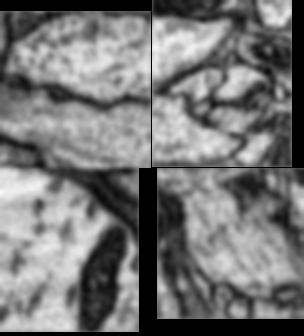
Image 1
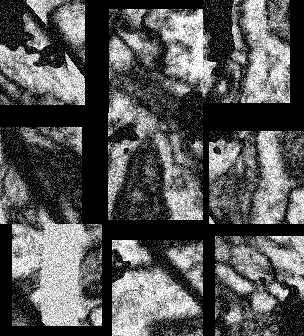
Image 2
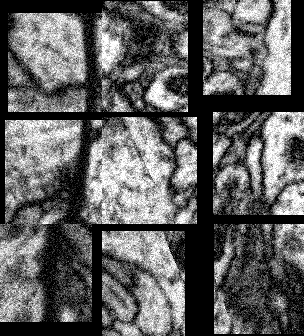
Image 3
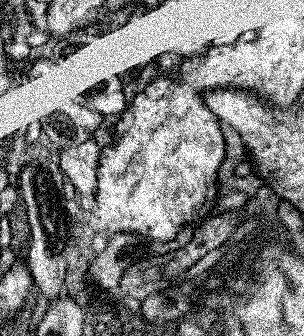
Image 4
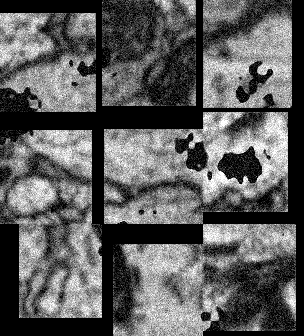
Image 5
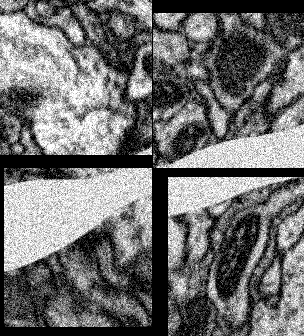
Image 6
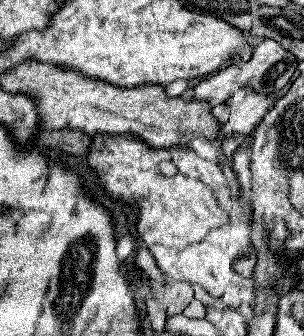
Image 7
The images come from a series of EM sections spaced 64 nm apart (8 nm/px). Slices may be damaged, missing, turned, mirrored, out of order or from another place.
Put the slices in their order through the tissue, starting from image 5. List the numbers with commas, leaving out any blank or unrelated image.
5, 1, 7, 2, 3, 4, 6

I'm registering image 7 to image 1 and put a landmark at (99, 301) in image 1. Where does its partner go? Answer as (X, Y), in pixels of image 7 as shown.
(82, 279)

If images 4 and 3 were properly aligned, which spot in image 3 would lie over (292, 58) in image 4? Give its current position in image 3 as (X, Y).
(54, 59)

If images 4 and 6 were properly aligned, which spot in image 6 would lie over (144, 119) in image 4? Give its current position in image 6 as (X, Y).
(112, 110)

